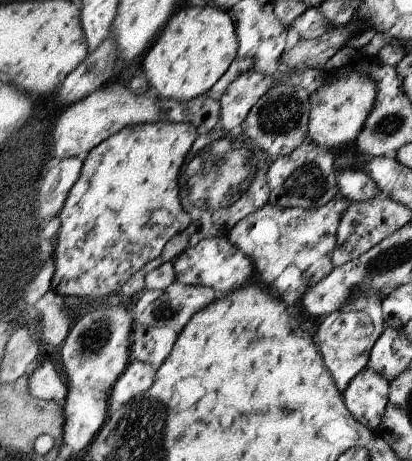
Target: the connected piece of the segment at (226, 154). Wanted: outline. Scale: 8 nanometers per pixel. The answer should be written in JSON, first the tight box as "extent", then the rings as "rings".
{"extent":[180,125,274,246],"rings":[[[219,125],[211,131],[203,130],[197,142],[193,143],[191,154],[180,171],[180,203],[192,217],[192,223],[185,231],[189,237],[189,246],[195,246],[213,237],[215,239],[217,237],[221,239],[222,236],[228,237],[229,231],[232,231],[241,219],[261,210],[261,207],[268,203],[271,192],[267,174],[273,166],[274,159],[270,158],[265,151],[261,151],[259,147],[261,145],[255,145],[251,139],[240,137],[239,132],[225,131]]]}

